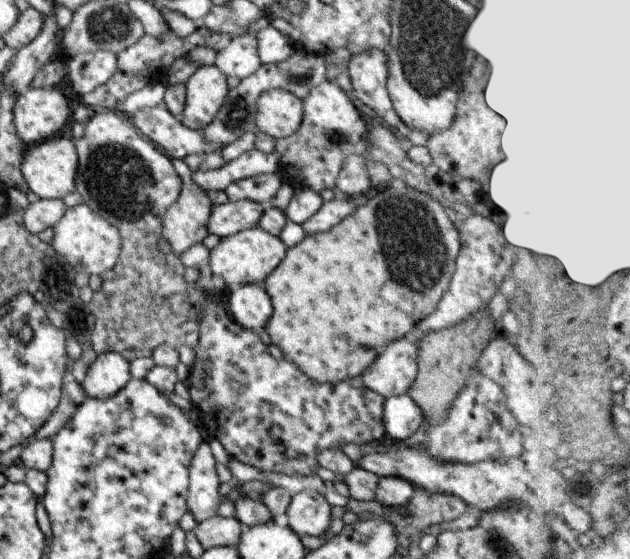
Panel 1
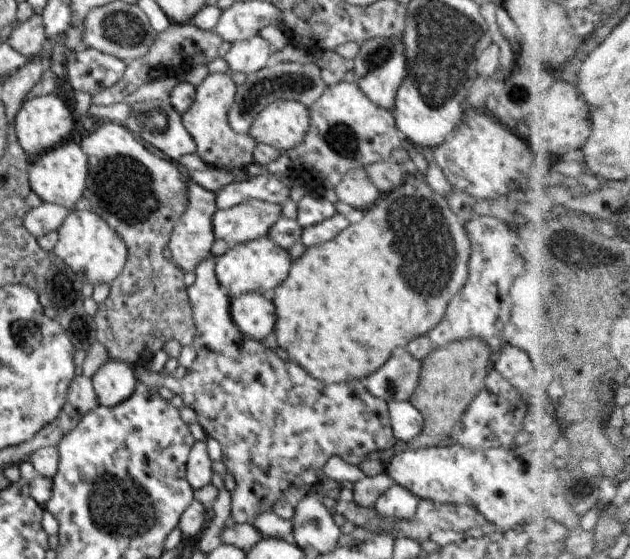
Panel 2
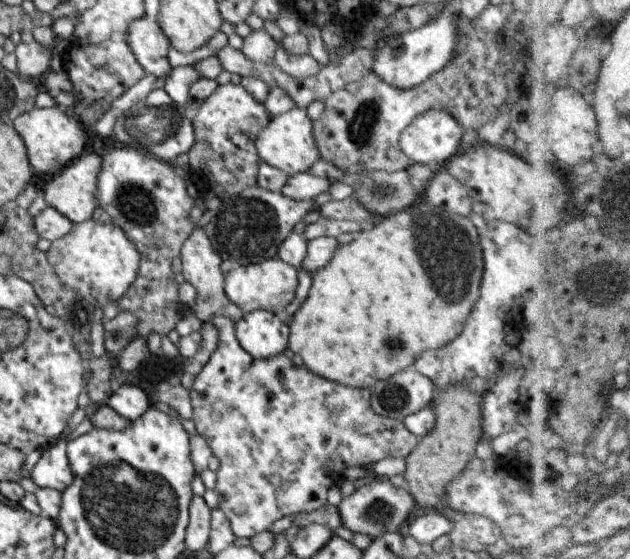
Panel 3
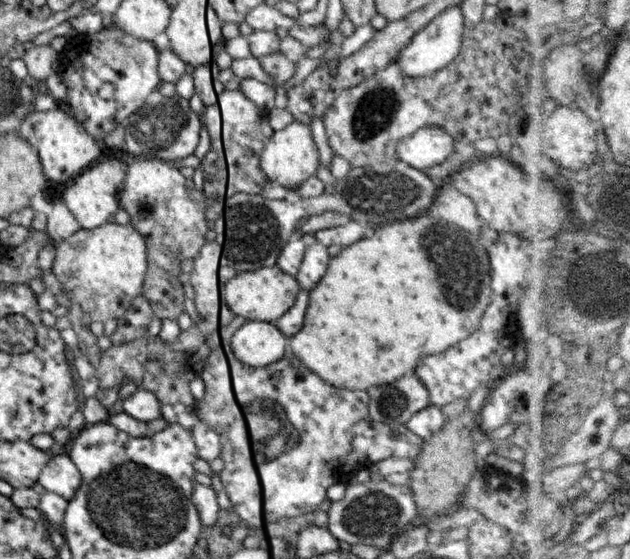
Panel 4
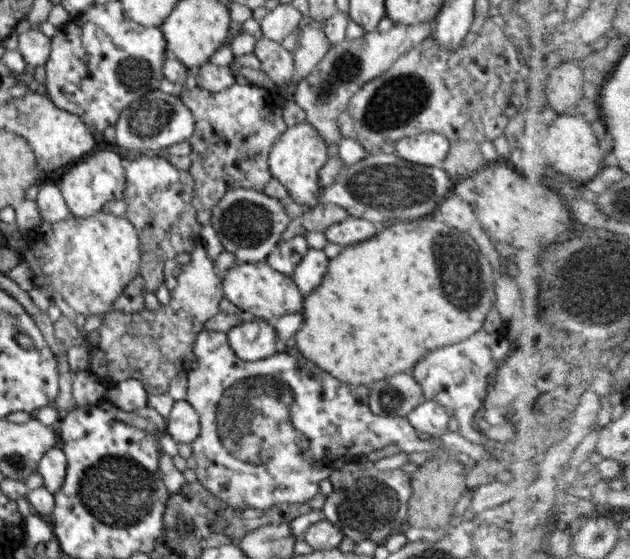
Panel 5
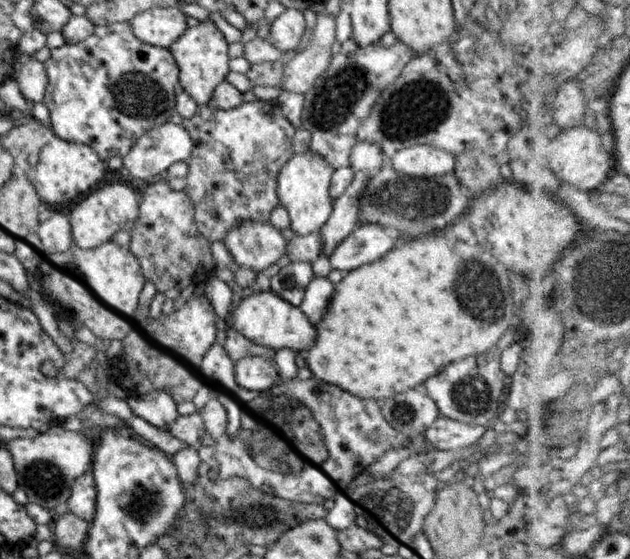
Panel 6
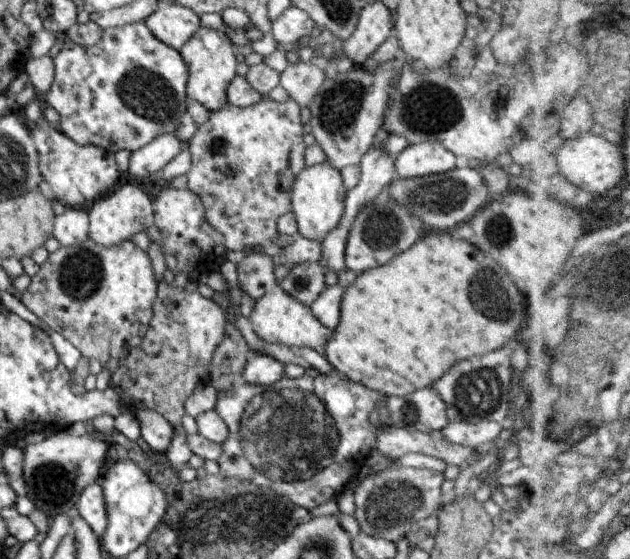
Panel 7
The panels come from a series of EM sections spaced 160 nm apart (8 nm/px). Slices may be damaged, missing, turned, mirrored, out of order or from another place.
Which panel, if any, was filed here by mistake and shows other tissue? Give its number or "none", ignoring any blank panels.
none

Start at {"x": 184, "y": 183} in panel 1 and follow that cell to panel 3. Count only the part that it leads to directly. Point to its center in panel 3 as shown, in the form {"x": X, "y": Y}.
{"x": 201, "y": 265}

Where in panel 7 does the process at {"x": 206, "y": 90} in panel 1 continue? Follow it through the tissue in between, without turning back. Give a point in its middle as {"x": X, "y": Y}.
{"x": 245, "y": 161}

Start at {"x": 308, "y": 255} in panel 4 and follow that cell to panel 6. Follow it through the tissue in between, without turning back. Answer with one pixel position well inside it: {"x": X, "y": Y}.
{"x": 319, "y": 292}

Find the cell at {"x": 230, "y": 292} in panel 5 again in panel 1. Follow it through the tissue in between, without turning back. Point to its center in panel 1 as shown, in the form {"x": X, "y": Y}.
{"x": 247, "y": 258}

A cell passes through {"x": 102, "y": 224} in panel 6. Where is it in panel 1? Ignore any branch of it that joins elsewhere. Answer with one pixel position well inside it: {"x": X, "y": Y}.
{"x": 50, "y": 169}

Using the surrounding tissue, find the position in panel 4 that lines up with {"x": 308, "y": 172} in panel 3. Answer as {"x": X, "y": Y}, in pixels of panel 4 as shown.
{"x": 303, "y": 173}

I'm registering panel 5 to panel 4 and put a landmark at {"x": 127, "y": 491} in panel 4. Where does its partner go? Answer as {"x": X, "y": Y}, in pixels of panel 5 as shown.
{"x": 105, "y": 475}

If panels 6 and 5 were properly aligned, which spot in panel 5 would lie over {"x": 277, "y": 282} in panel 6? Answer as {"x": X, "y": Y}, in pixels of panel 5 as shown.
{"x": 275, "y": 263}

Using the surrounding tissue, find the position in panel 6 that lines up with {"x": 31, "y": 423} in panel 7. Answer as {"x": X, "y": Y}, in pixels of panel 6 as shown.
{"x": 36, "y": 417}

